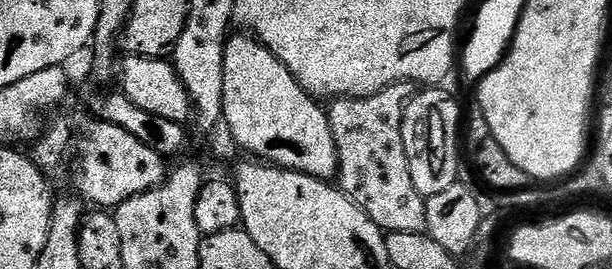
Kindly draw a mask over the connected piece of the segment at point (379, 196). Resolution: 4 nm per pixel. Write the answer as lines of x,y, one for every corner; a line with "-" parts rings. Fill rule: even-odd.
403,82
364,98
339,98
328,108
338,155
337,187
349,200
356,202
383,233
425,233
426,230
426,202
412,182
402,137
406,105
415,95
415,85

